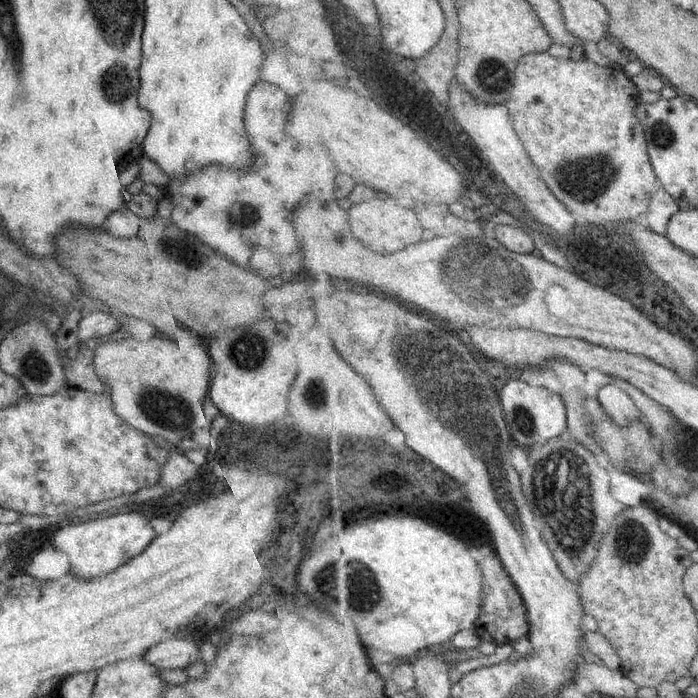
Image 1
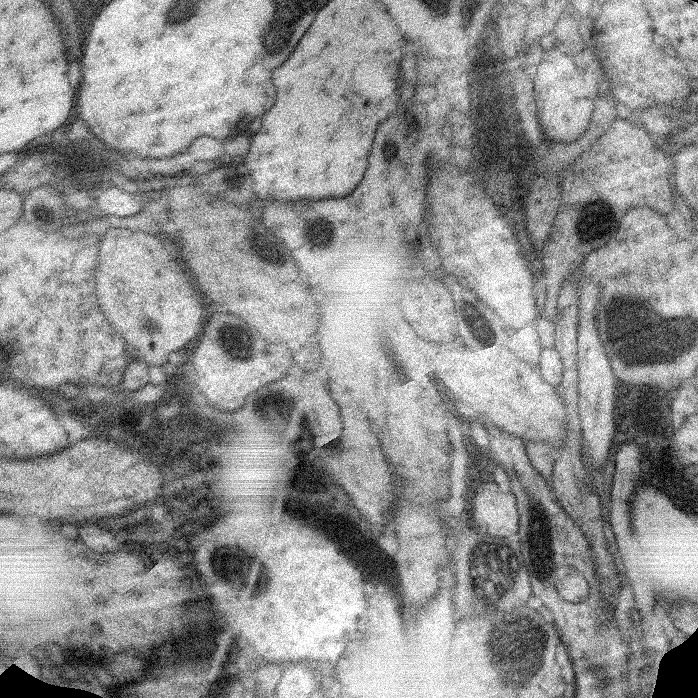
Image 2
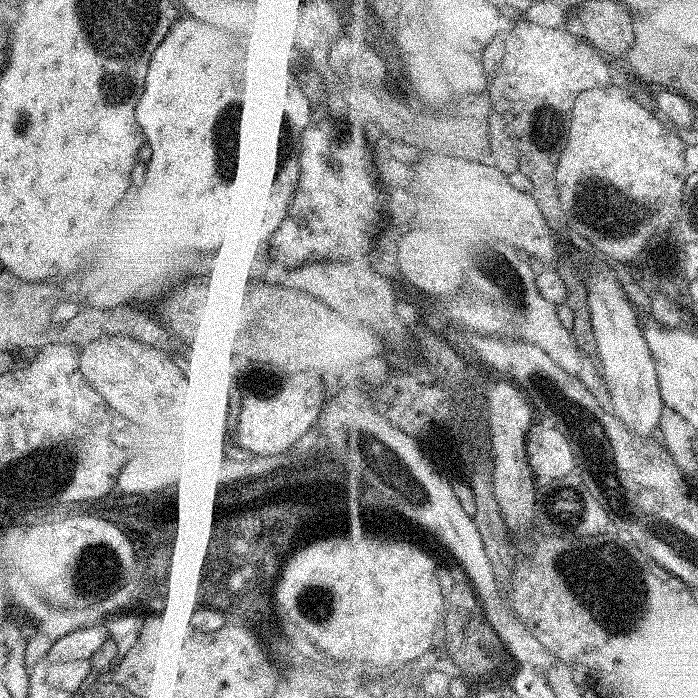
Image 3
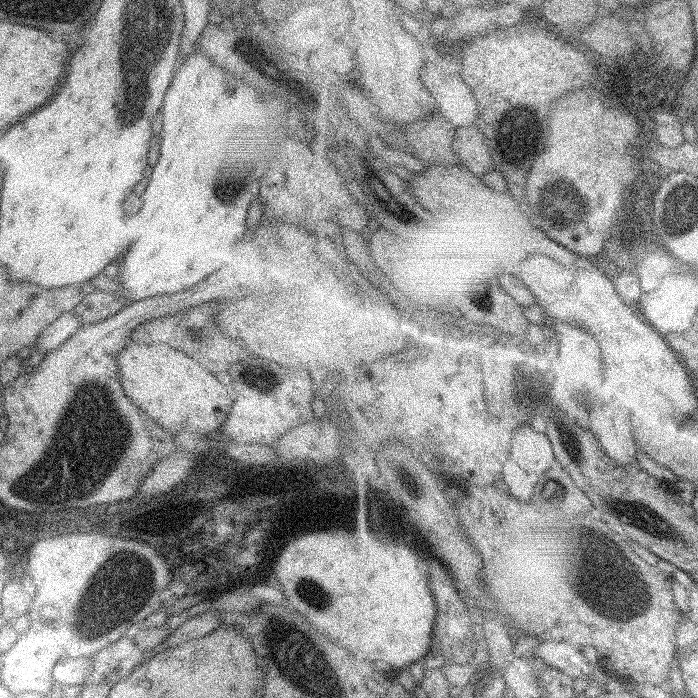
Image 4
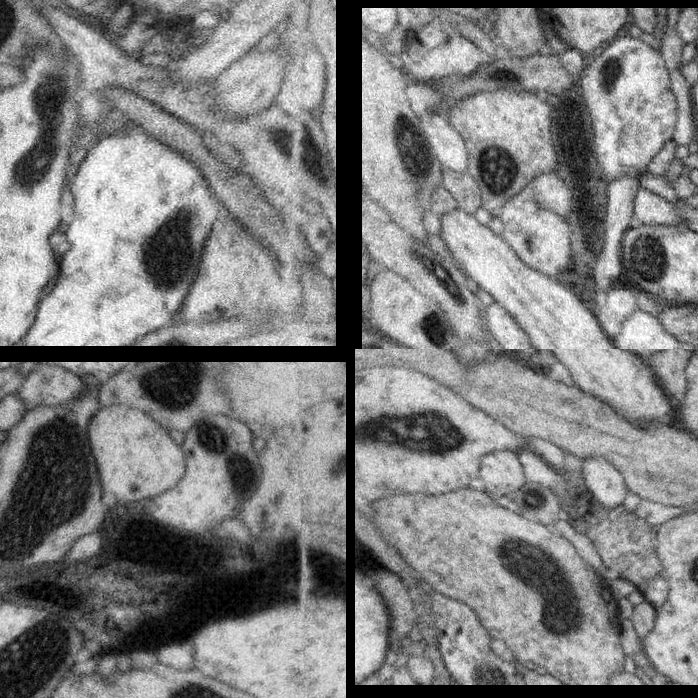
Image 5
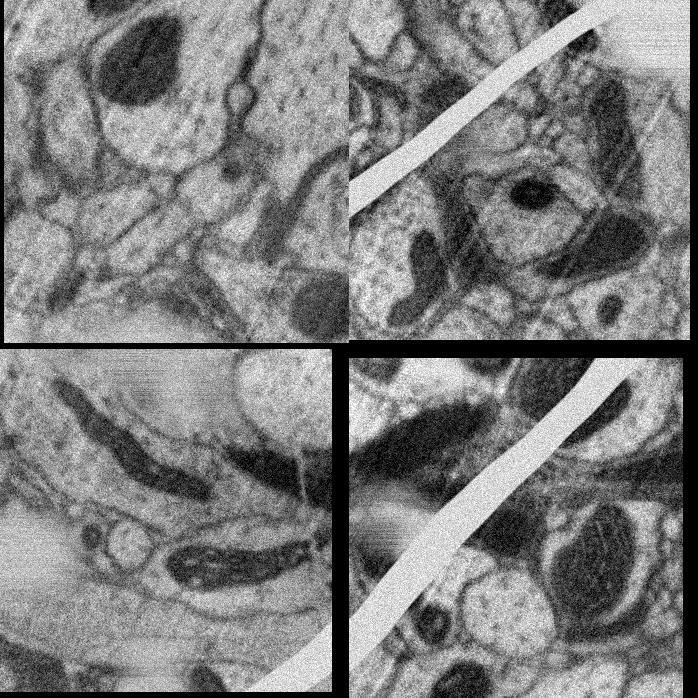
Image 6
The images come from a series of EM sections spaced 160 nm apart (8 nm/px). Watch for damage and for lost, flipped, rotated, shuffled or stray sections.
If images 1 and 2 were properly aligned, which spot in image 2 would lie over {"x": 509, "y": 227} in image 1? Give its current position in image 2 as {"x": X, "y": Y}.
{"x": 556, "y": 351}

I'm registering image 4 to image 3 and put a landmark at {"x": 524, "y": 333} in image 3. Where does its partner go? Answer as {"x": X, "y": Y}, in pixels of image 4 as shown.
{"x": 490, "y": 329}

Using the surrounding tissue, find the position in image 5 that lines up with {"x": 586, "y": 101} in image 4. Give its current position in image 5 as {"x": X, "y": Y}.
{"x": 554, "y": 141}

